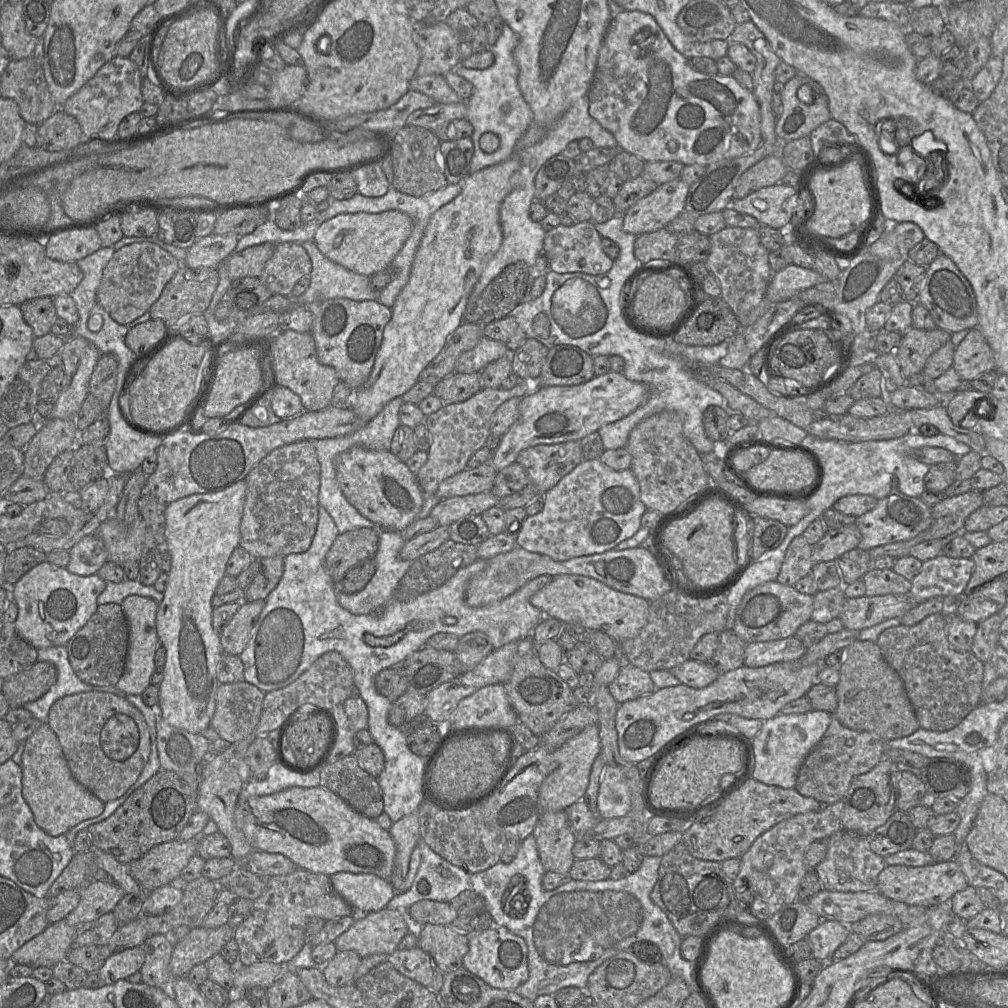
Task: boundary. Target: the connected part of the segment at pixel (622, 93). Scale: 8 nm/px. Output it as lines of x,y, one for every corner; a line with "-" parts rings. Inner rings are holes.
622,11
611,18
599,49
597,65
587,97
589,115
613,134
618,148
634,154
645,162
677,161
684,165
708,166
721,160
752,153
763,143
760,130
760,109
753,92
743,88
732,75
708,75
696,71
691,66
689,59
674,48
655,18
644,12

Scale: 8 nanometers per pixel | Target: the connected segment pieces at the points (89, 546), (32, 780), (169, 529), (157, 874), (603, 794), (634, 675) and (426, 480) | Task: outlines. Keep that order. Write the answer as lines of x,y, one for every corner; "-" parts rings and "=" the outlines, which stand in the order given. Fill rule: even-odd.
88,535
76,543
70,550
70,561
65,567
69,572
79,576
97,574
108,561
108,553
101,539
=
47,723
24,742
21,768
23,798
37,826
48,835
65,835
76,824
103,812
105,803
73,778
60,742
=
246,481
217,492
193,494
173,501
165,507
166,549
172,557
169,581
164,598
159,603
156,629
159,642
166,649
163,679
158,686
159,717
169,725
201,734
210,726
215,710
215,696
220,685
217,678
218,663
223,655
219,634
212,626
213,605
211,603
220,580
226,575
226,564
233,550
240,544
240,523
246,496
=
199,837
186,841
175,839
161,843
151,848
144,856
128,864
130,875
146,891
169,885
180,877
181,871
187,866
190,859
197,854
=
606,763
601,775
597,808
600,819
619,818
631,812
631,791
619,767
=
629,663
620,668
615,680
607,687
618,704
650,694
657,689
649,672
=
520,380
509,390
482,389
463,402
444,405
438,411
425,416
425,424
431,436
431,445
427,451
426,463
415,476
425,496
435,494
442,481
466,469
470,457
485,446
486,440
491,434
492,415
502,403
512,398
522,398
535,391
532,390
530,381

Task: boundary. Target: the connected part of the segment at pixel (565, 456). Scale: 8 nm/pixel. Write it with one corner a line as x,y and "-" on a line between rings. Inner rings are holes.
580,441
539,444
521,451
516,459
541,496
583,461

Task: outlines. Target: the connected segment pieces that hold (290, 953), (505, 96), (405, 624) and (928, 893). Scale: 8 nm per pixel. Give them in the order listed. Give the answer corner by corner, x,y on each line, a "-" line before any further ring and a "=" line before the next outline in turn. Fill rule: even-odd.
297,868
286,875
272,876
265,880
265,891
253,901
249,916
233,931
233,939
238,945
238,965
248,966
258,962
288,963
306,943
306,924
311,917
332,920
352,916
355,909
333,888
330,876
=
503,22
502,33
497,42
489,47
494,55
494,63
486,69
471,69
458,65
451,70
466,79
472,85
472,95
466,101
466,119
473,126
471,140
474,151
470,163
470,174
509,159
519,139
533,122
533,113
524,100
518,87
518,66
513,58
513,50
518,42
514,31
-
484,133
493,133
499,137
499,147
492,153
485,152
479,145
=
396,397
396,398
392,399
384,406
384,408
381,410
381,412
375,418
373,418
370,422
365,424
365,426
363,428
361,428
360,430
358,430
354,434
346,435
346,436
342,436
342,437
336,437
336,438
324,438
324,439
310,440
312,445
314,446
314,448
316,450
317,458
318,458
318,461
320,463
320,487
319,487
319,494
318,494
319,508
318,508
318,523
317,523
316,532
315,532
313,541
311,543
311,546
307,551
305,551
303,553
292,553
286,557
283,557
284,558
284,572
283,572
283,575
281,577
281,580
279,581
277,586
273,589
273,591
265,599
265,606
264,606
262,612
260,613
258,619
256,620
256,622
252,628
249,642
247,643
247,645
246,645
245,649
242,651
242,653
239,655
241,661
243,662
243,665
244,665
244,681
256,686
264,693
288,686
289,684
294,682
301,674
303,674
321,655
323,655
326,652
335,651
335,652
340,653
343,656
343,658
347,661
347,663
349,664
349,666
352,670
354,687
358,690
358,696
364,700
364,702
366,703
367,709
368,709
367,730
370,732
374,743
377,744
381,748
381,750
383,751
383,754
384,754
384,758
385,758
384,769
381,772
381,774
376,778
376,780
377,780
377,782
381,788
381,791
382,791
383,803
384,803
384,812
386,814
388,814
388,816
390,817
390,819
392,820
393,823
398,821
399,819
401,819
405,815
408,815
411,813
416,813
418,808
419,808
419,805
423,801
422,790
421,790
422,775
423,775
424,766
428,760
428,757
427,756
425,756
425,757
419,756
419,755
416,755
415,753
413,753
409,749
409,747
406,743
406,739
405,739
405,736
402,732
402,729
392,725
389,722
389,710
390,710
392,702
387,697
385,697
384,695
379,693
378,690
376,689
375,676
383,669
400,665
410,654
425,647
427,640
430,637
432,637
438,633
454,634
454,635
461,638
462,636
464,636
468,633
477,632
477,631
483,632
490,639
490,642
492,644
493,649
498,649
498,648
500,648
500,647
502,647
502,646
504,646
510,642
519,641
519,640
522,640
525,638
530,638
531,632
533,631
534,627
544,618
544,613
541,610
539,610
538,608
531,605
530,598
537,591
539,591
541,588
543,588
544,586
549,584
554,578
554,576
549,576
549,575
539,576
537,578
530,580
523,587
521,587
519,590
517,590
515,593
504,598
501,601
498,601
494,604
487,605
484,607
471,607
471,606
467,605
467,603
465,602
465,592
466,592
467,584
468,584
469,580
474,575
476,575
477,573
479,573
480,571
485,569
485,567
487,566
487,559
478,559
477,561
475,561
471,565
458,570
456,572
456,574
454,576
452,576
449,580
447,580
443,585
441,585
441,586
437,587
436,589
433,589
429,592
423,593
409,602
400,602
400,601
397,601
394,599
394,593
395,593
395,590
396,590
400,580
404,577
404,575
406,574
406,572
409,570
409,568
411,567
411,565
413,563
413,561
402,560
400,557
400,551
403,548
403,546
405,545
406,541
402,538
401,533
399,533
397,531
394,531
391,529
378,528
373,522
371,522
370,520
368,520
364,516
362,516
359,513
359,511
348,502
348,500
346,499
346,497
342,493
342,491
339,487
338,481
336,479
336,470
334,467
334,460
337,457
337,455
339,455
340,453
342,453
342,452
344,452
350,448
353,448
353,447
364,447
364,448
374,450
374,451
390,451
391,441
392,441
394,432
398,428
398,426
401,425
400,421
399,421
399,409
403,403
404,402
403,402
403,399
401,397
-
361,528
369,528
369,529
377,528
378,536
379,536
379,544
378,544
378,549
377,549
377,552
375,554
375,557
373,558
375,565
376,565
376,570
375,570
373,577
370,579
370,581
367,583
367,585
365,586
365,588
363,590
361,590
357,593
348,594
348,593
345,593
341,589
341,584
339,586
336,586
335,583
333,582
333,580
331,579
331,577
326,572
326,570
325,570
326,554
328,553
331,545
333,544
334,540
336,539
336,537
339,534
342,534
342,533
345,533
345,532
348,532
351,530
361,529
-
445,617
454,617
454,618
456,618
457,622
454,625
444,624
443,618
445,618
=
953,859
945,862
934,862
922,867
886,865
878,876
876,891
887,898
908,905
931,907
949,902
956,893
965,890
968,886
965,875

